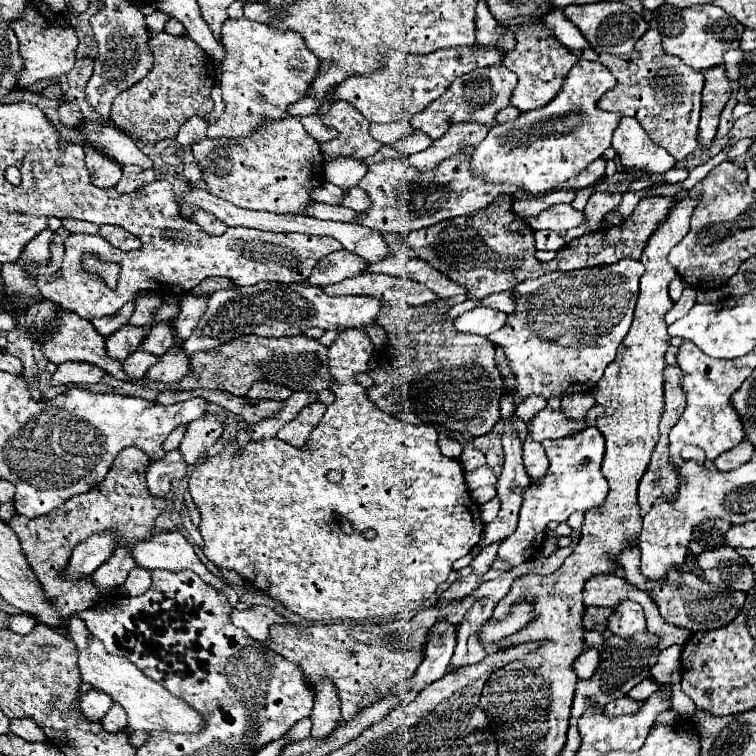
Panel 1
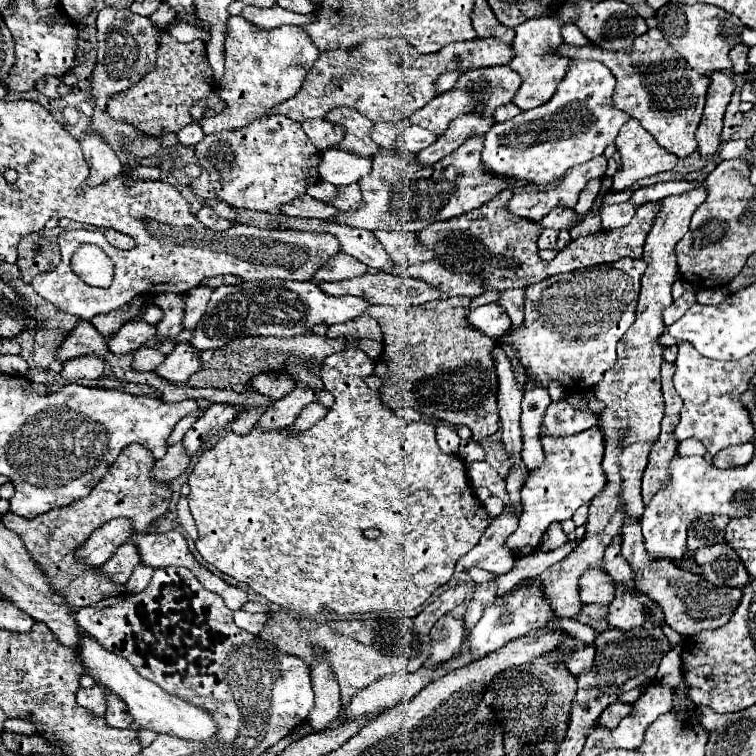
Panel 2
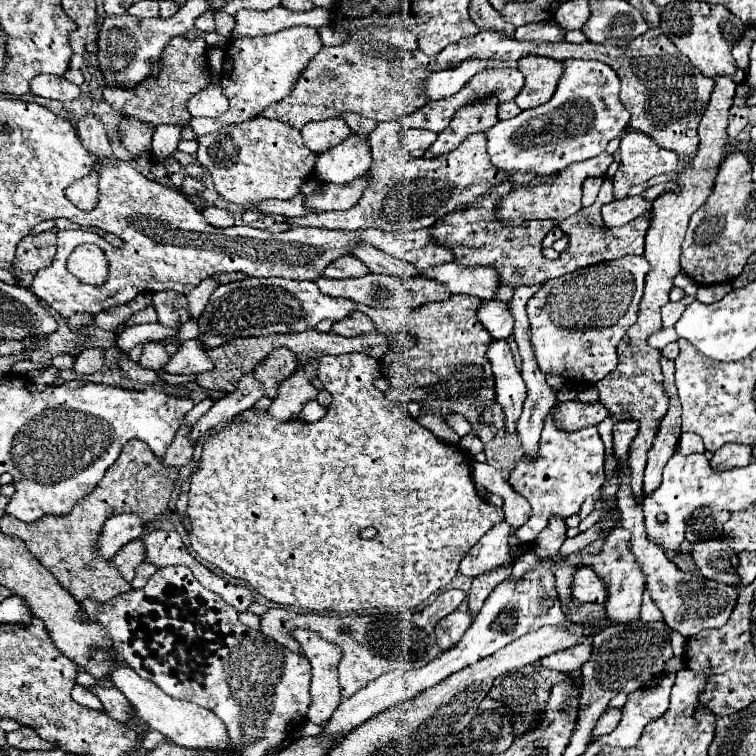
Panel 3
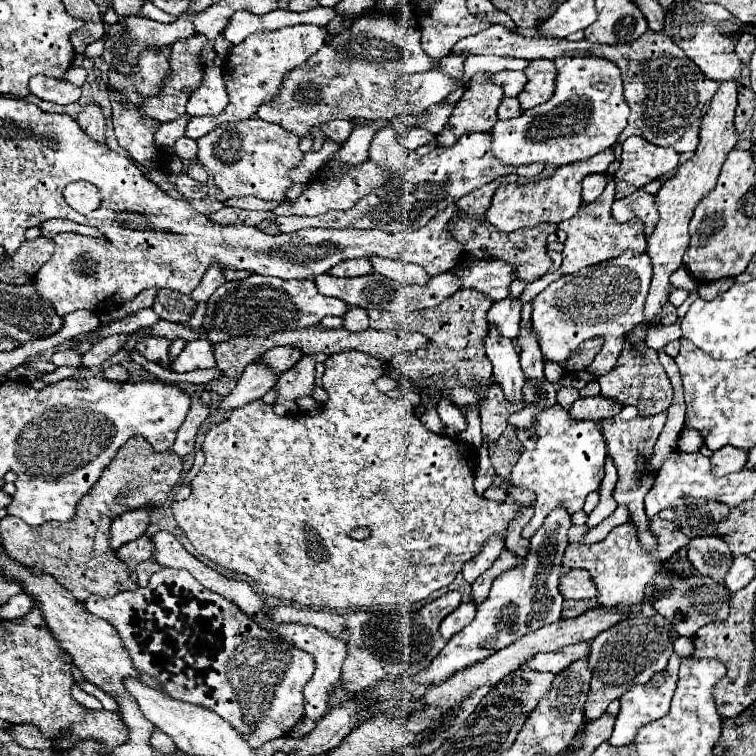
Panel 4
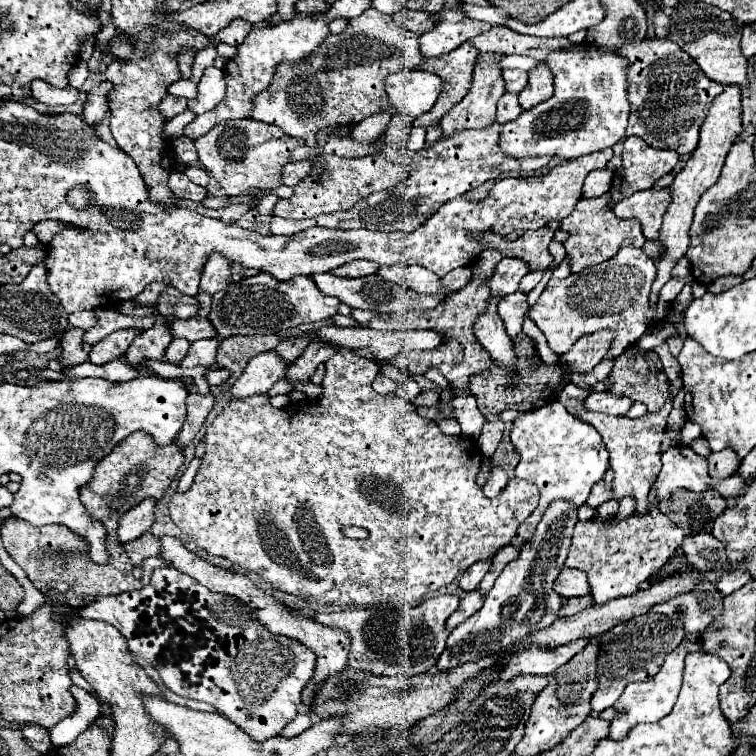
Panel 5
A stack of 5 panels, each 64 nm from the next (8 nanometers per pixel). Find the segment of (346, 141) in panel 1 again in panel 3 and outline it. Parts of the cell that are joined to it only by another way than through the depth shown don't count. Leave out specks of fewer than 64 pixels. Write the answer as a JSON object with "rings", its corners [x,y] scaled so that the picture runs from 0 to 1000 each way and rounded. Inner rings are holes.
{"rings":[[[458,148],[458,151],[452,151],[450,156],[463,167],[463,172],[466,172],[468,177],[479,177],[481,183],[487,183],[487,177],[497,169],[497,161],[495,161],[495,159],[487,159],[487,156],[481,156],[481,153],[471,153],[471,151],[466,151],[466,148]]]}

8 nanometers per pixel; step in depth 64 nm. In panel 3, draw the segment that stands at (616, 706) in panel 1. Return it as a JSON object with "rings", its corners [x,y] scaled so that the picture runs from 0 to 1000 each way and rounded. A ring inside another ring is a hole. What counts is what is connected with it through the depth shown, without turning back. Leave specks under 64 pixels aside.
{"rings":[[[802,939],[802,942],[796,944],[796,950],[788,955],[788,963],[783,966],[783,979],[807,971],[807,968],[817,960],[820,947],[823,947],[823,939]]]}

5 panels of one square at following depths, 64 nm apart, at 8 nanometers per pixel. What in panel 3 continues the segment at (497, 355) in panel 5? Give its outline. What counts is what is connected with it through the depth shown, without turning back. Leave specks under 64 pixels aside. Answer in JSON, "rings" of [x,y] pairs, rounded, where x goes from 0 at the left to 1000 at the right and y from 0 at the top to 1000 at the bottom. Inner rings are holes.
{"rings":[[[651,450],[643,471],[653,492],[656,529],[667,540],[669,571],[675,577],[683,577],[683,556],[688,553],[690,534],[696,529],[696,508],[669,450]]]}

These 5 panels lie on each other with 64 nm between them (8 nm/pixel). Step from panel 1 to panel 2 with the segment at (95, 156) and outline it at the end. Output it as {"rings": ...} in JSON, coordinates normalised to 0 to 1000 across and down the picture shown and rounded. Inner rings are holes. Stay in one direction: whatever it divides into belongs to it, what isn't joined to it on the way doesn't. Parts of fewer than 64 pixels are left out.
{"rings":[[[114,177],[106,185],[108,201],[119,220],[119,233],[114,243],[120,247],[135,243],[143,235],[151,235],[161,228],[161,214],[151,204],[151,198],[143,193],[143,188],[132,177]]]}

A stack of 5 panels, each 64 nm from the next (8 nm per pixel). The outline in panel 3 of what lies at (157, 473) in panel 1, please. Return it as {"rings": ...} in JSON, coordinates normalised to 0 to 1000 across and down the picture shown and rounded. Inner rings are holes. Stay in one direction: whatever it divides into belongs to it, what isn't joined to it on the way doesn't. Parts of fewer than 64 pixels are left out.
{"rings":[[[241,563],[241,566],[233,571],[230,585],[222,590],[222,595],[220,595],[220,601],[217,601],[217,614],[220,614],[220,616],[238,622],[246,611],[251,611],[254,598],[257,598],[257,590],[254,590],[254,585],[249,582],[249,569],[251,569],[251,563]]]}

